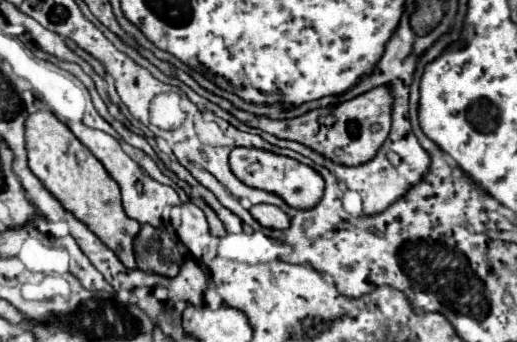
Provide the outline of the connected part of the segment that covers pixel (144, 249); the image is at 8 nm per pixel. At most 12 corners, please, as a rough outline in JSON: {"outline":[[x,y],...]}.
{"outline":[[143,225],[135,257],[143,273],[177,277],[183,257],[163,229]]}

